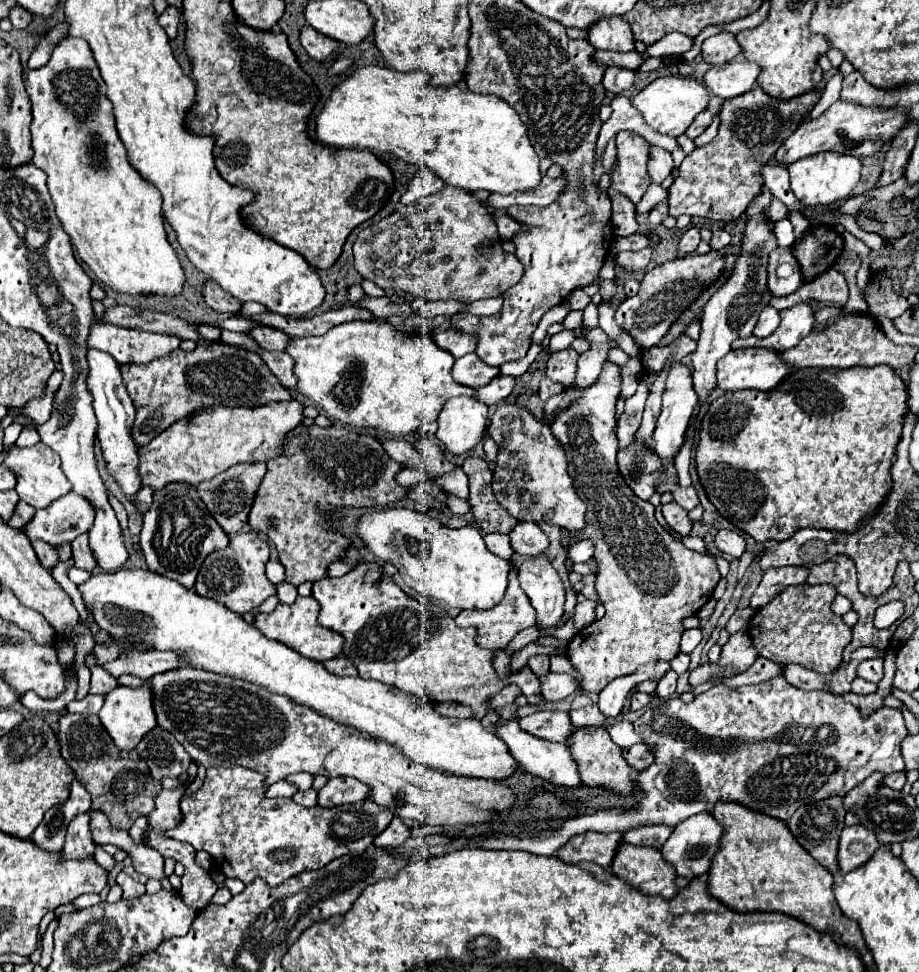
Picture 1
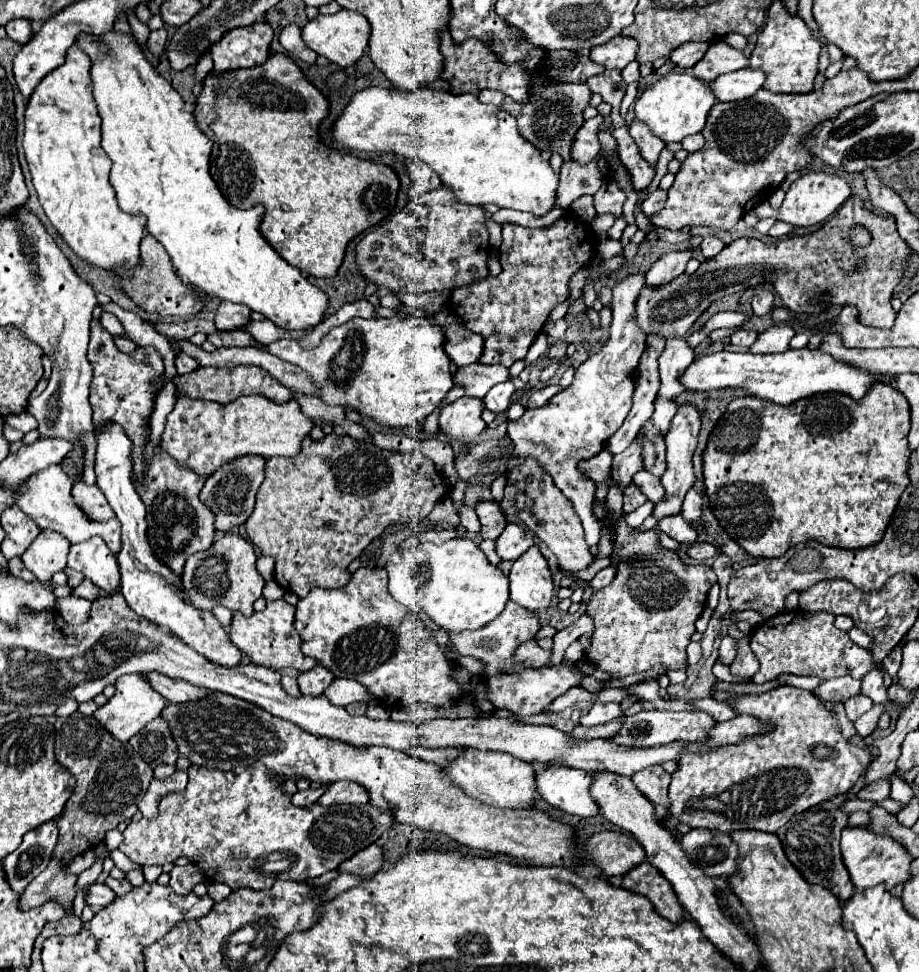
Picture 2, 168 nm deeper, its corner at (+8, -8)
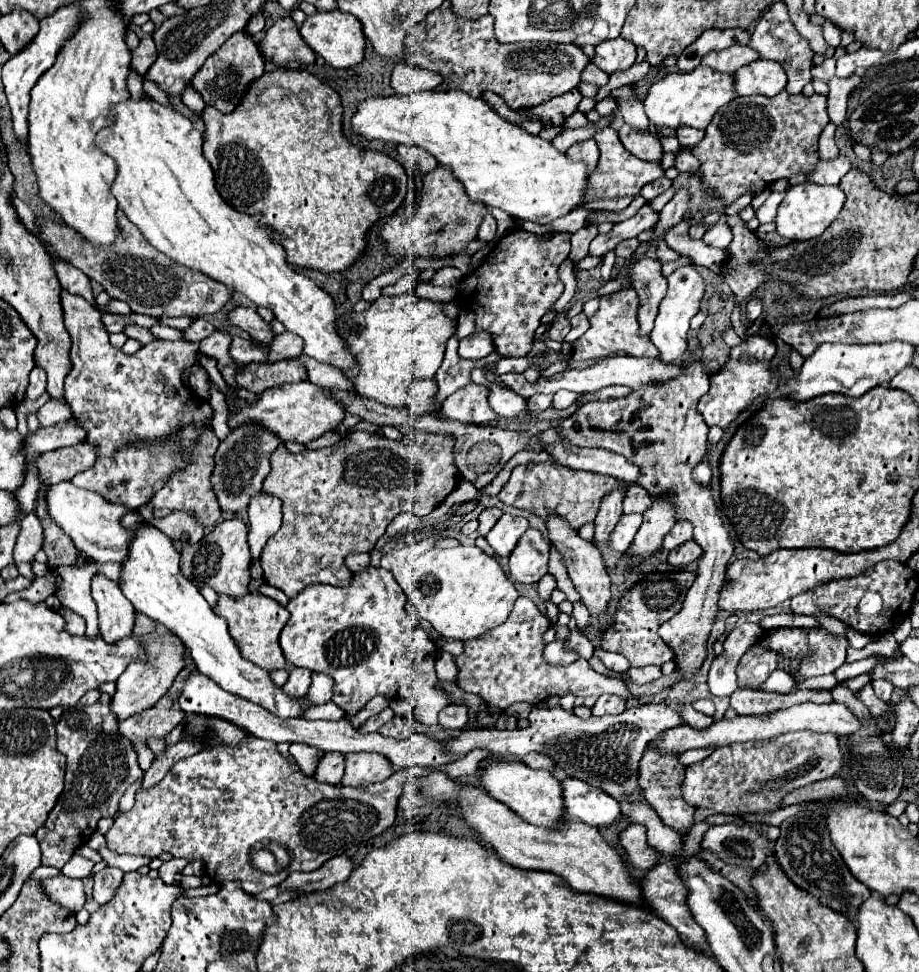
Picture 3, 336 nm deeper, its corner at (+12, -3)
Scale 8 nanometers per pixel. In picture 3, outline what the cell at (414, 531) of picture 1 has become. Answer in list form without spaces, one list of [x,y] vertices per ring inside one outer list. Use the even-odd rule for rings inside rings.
[[[475,545],[451,549],[433,547],[413,559],[395,581],[401,585],[407,601],[417,607],[421,619],[427,619],[441,637],[459,641],[479,637],[503,623],[513,609],[513,601],[519,597],[499,563]]]

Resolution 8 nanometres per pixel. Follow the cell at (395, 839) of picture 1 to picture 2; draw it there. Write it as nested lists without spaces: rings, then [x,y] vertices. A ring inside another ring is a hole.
[[[375,844],[367,846],[365,850],[357,852],[353,858],[345,860],[337,870],[343,874],[355,874],[355,876],[363,876],[363,878],[369,878],[373,876],[383,864],[383,850]]]

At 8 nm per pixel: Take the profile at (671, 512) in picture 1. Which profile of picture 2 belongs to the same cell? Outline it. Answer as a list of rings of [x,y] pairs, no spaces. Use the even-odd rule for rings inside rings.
[[[673,516],[673,518],[663,518],[659,524],[659,530],[669,534],[673,540],[679,544],[693,544],[697,540],[697,530],[683,520],[683,516]]]

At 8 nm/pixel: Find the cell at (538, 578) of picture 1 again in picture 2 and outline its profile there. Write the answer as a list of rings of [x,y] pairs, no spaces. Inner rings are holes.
[[[531,546],[521,558],[515,560],[511,574],[511,600],[525,606],[531,612],[549,608],[553,598],[553,580],[547,560],[537,546]]]

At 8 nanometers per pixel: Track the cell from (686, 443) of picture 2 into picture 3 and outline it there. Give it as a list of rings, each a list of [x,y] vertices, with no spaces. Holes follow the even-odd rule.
[[[653,497],[653,503],[643,513],[643,523],[633,541],[631,565],[647,559],[651,553],[655,553],[661,547],[663,537],[669,533],[669,529],[673,525],[675,525],[673,505],[669,505],[669,501],[665,501],[663,497]]]

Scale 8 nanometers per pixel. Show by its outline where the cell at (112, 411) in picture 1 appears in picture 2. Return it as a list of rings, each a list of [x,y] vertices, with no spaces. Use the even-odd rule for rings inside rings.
[[[105,426],[105,430],[101,430],[101,434],[97,436],[97,460],[95,460],[97,486],[109,500],[111,508],[117,514],[117,520],[123,526],[123,548],[117,556],[119,570],[121,570],[121,594],[125,596],[129,608],[137,616],[167,628],[177,638],[181,638],[187,646],[203,654],[207,660],[225,668],[235,668],[241,664],[243,654],[229,640],[225,626],[213,616],[211,610],[197,610],[191,606],[187,594],[181,590],[181,578],[157,558],[153,546],[147,540],[145,504],[141,502],[131,480],[131,474],[133,474],[131,448],[133,446],[129,438],[125,436],[125,432],[121,432],[119,426],[113,426],[113,428]]]

